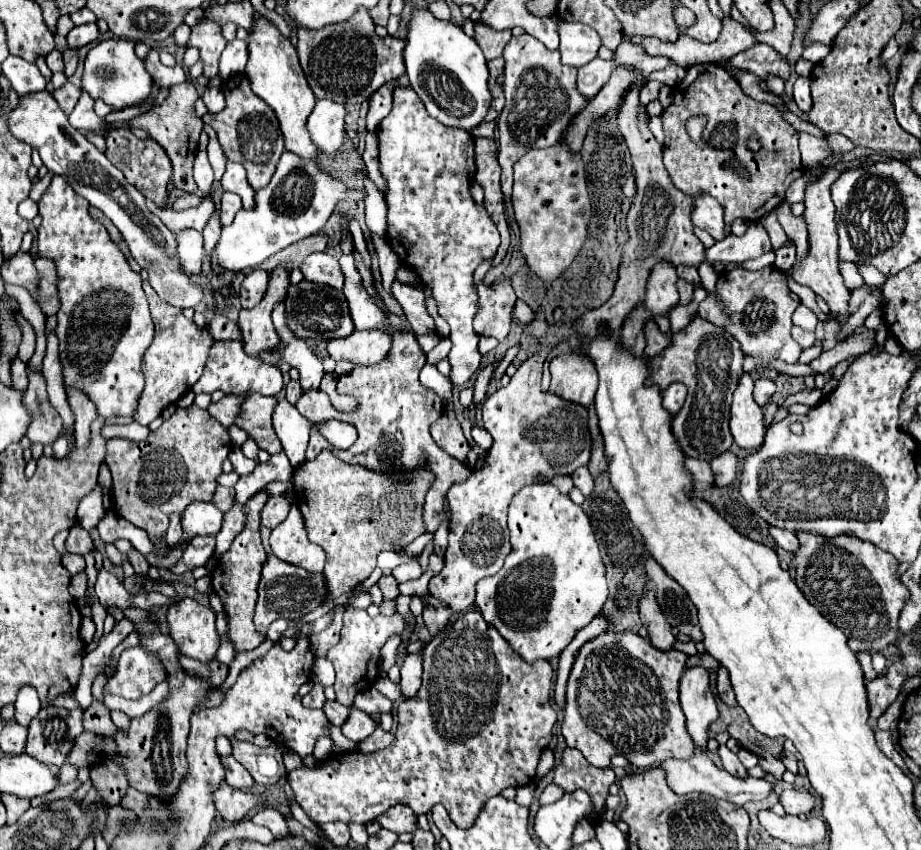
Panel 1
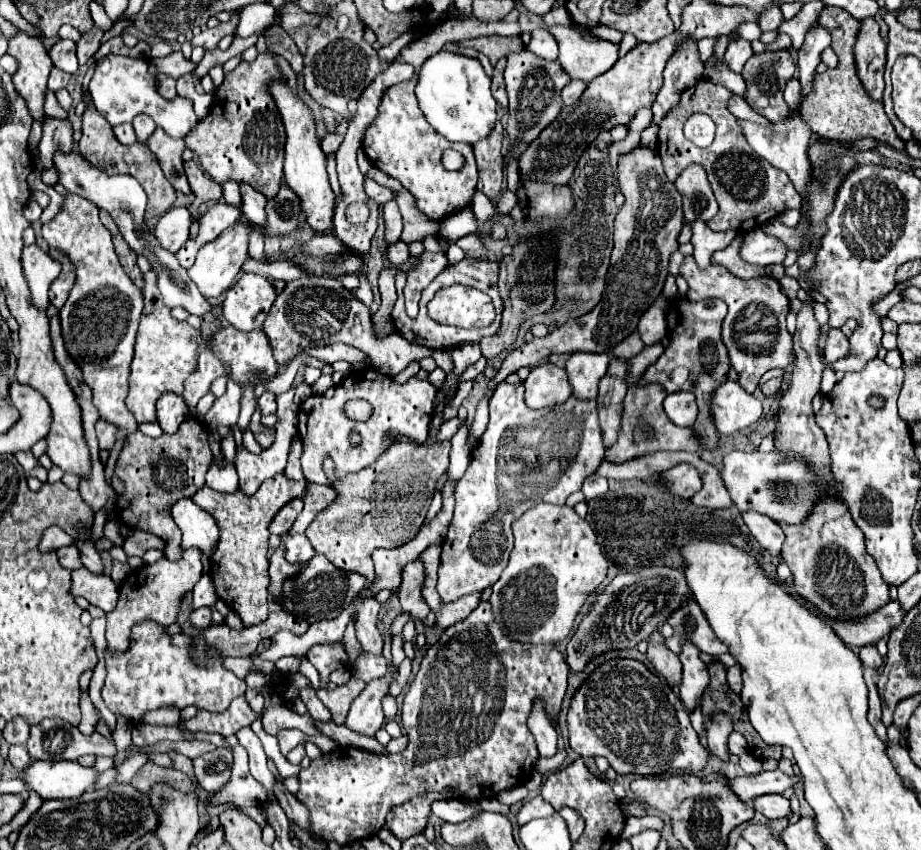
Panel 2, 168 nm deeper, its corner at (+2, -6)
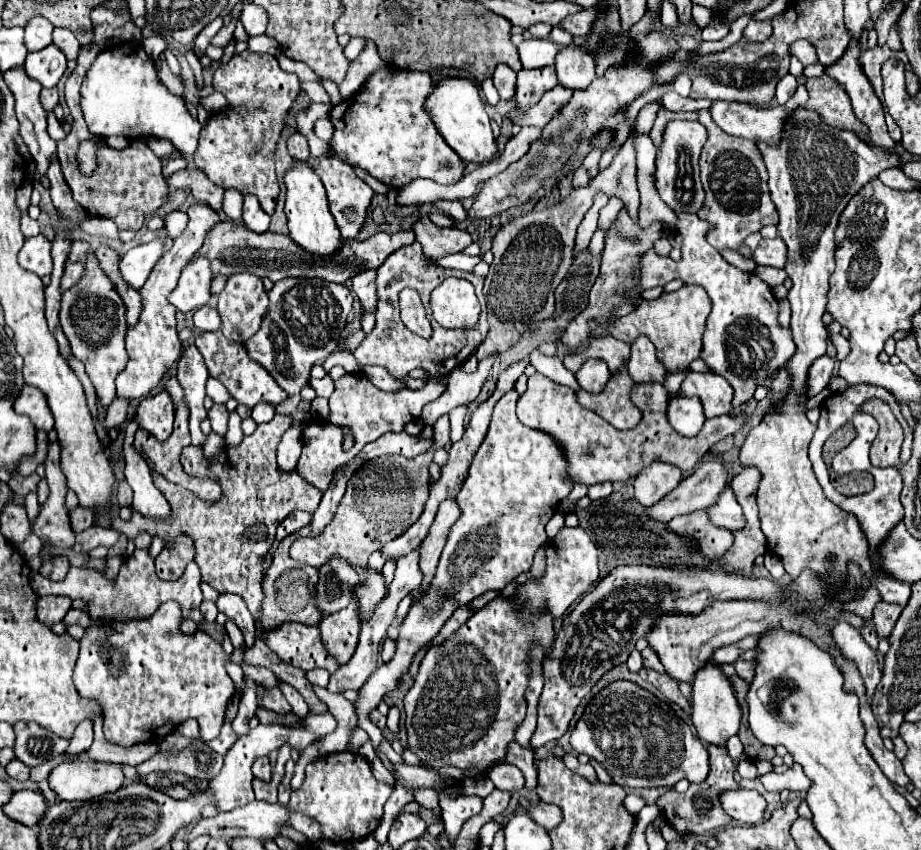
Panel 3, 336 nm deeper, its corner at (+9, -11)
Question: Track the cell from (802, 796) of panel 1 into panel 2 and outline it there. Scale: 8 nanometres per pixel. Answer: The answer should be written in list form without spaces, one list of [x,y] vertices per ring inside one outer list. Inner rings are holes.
[[[765,794],[761,798],[753,798],[753,808],[769,820],[777,820],[789,814],[789,800],[781,794]]]

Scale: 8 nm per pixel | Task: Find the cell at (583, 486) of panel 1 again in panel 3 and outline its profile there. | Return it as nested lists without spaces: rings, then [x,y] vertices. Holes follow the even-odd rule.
[[[600,483],[600,485],[592,485],[588,489],[590,499],[602,499],[602,497],[608,497],[610,493],[612,493],[612,483]]]

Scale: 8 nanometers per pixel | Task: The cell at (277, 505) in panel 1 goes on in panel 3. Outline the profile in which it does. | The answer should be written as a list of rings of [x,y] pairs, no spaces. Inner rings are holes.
[[[292,511],[292,513],[280,523],[280,527],[278,527],[278,531],[276,531],[276,539],[280,541],[282,537],[298,531],[300,527],[304,527],[304,523],[308,523],[308,519],[310,519],[310,513],[306,513],[306,511]]]

